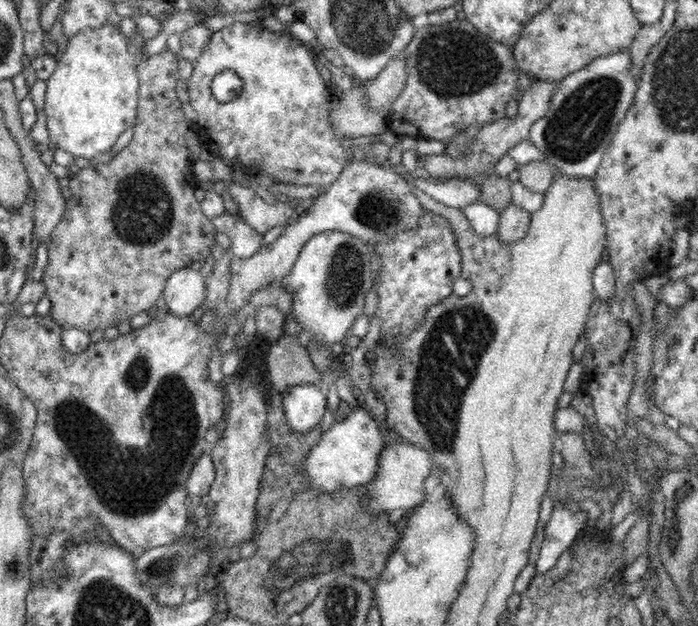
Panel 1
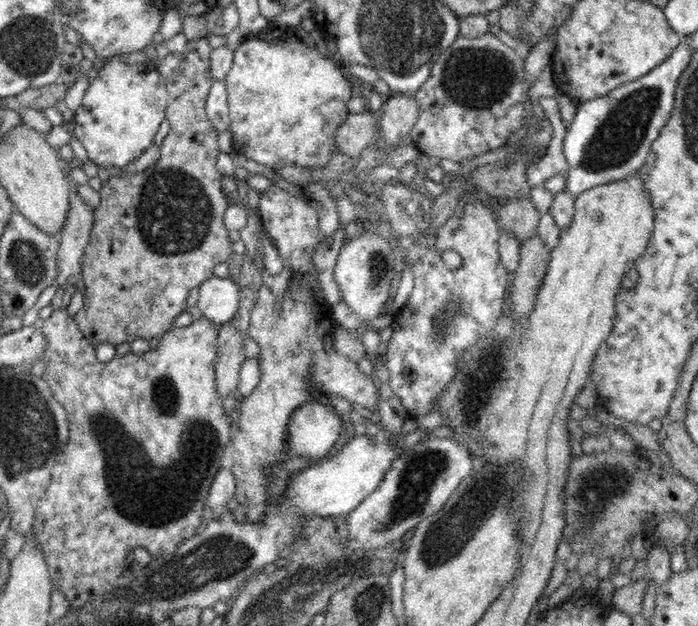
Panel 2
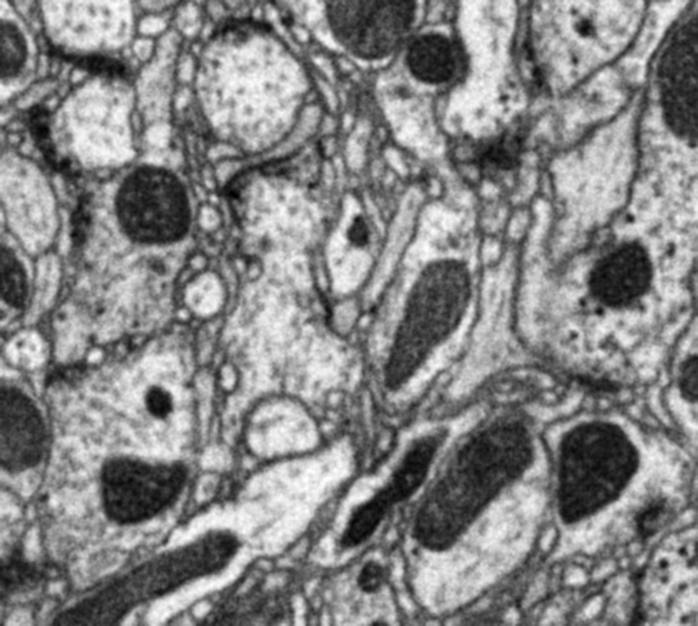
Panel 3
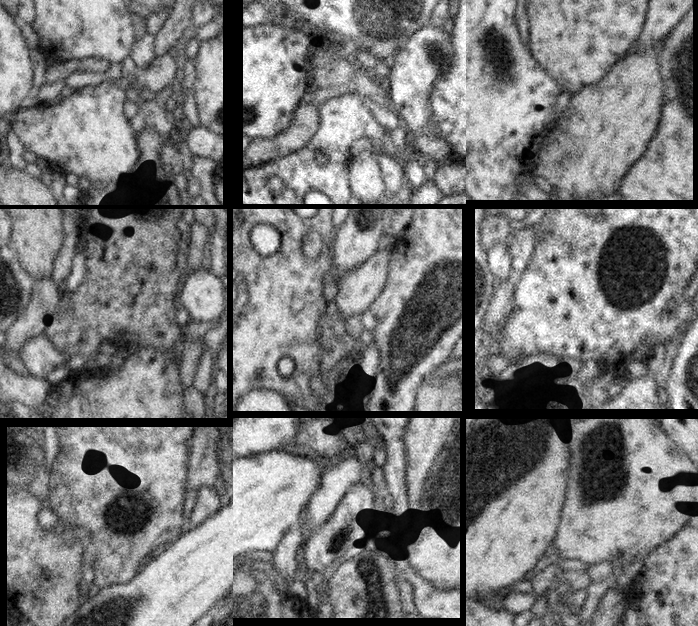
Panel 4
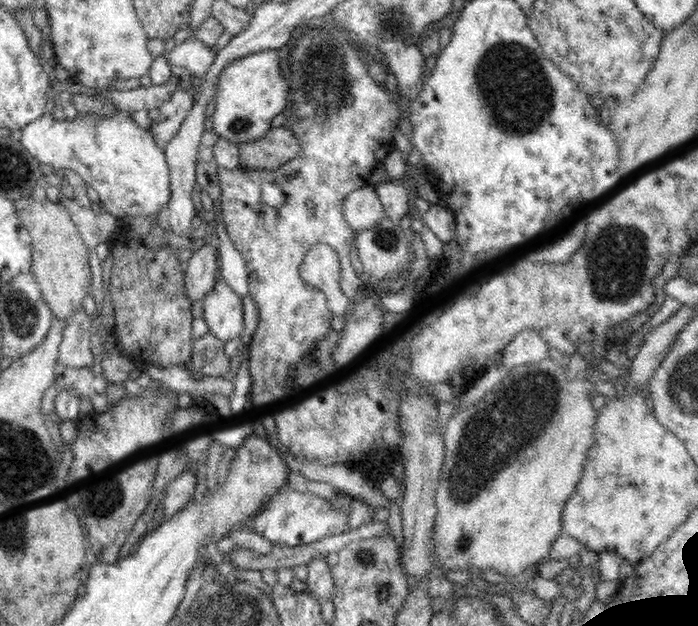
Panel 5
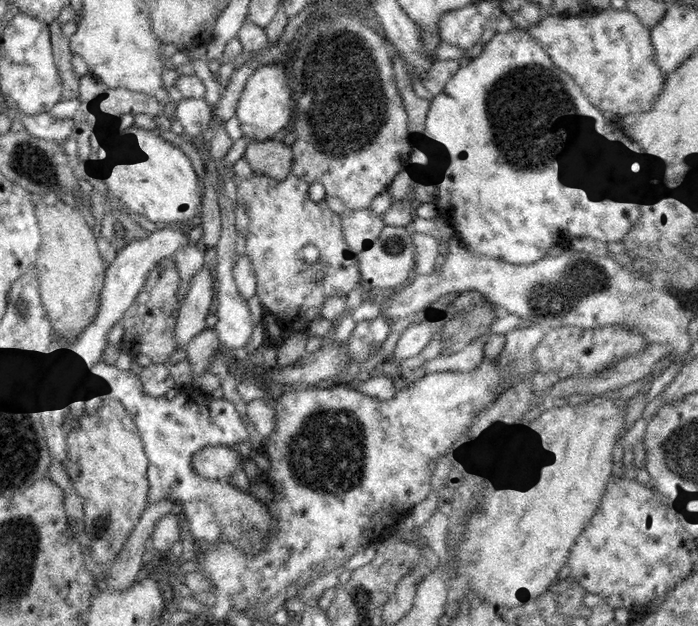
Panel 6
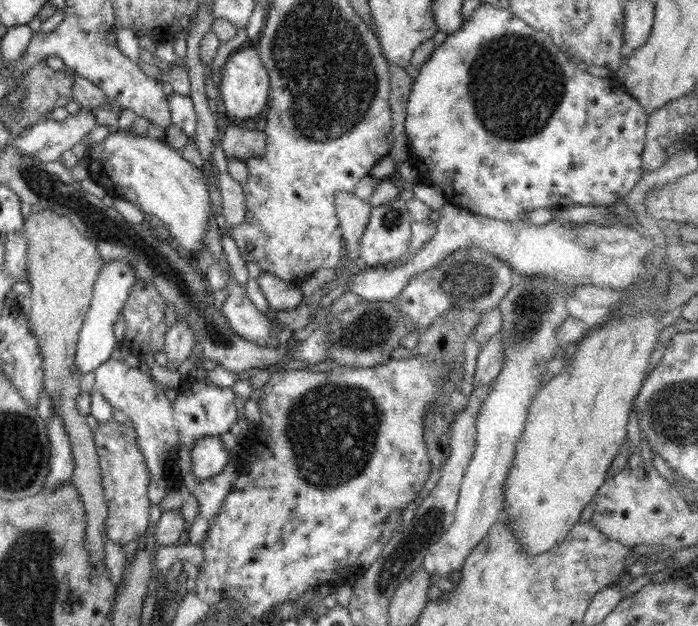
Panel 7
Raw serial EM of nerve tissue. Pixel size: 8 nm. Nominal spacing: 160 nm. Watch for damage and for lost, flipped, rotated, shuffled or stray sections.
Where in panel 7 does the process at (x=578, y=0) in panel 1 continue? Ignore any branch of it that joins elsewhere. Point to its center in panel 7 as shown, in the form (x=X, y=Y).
(x=585, y=17)

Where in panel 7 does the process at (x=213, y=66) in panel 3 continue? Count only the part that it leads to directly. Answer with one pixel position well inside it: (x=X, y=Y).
(x=245, y=89)

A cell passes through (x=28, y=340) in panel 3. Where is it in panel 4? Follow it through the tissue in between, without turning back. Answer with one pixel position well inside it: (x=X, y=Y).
(x=39, y=356)

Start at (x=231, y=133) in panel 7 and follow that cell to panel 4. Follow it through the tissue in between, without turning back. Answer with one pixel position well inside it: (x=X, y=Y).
(x=260, y=151)

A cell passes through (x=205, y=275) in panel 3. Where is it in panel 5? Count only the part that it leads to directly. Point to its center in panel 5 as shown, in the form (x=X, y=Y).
(x=223, y=313)

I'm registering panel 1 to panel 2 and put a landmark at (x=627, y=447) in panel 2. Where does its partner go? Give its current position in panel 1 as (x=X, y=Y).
(x=604, y=433)

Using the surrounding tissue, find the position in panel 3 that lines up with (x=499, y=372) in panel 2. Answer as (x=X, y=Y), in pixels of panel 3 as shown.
(x=482, y=349)

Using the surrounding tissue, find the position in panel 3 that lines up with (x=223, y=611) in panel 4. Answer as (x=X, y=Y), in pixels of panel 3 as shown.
(x=217, y=602)

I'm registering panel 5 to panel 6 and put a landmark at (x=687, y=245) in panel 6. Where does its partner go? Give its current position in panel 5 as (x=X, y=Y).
(x=667, y=179)

